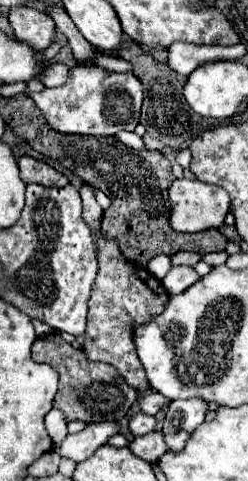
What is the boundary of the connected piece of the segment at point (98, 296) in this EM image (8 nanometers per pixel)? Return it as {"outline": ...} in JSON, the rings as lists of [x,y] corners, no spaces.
{"outline":[[[83,185],[79,193],[83,199],[83,219],[93,231],[93,241],[97,243],[97,251],[99,251],[99,271],[97,271],[97,281],[93,283],[93,291],[89,299],[83,353],[91,361],[113,365],[121,373],[121,377],[129,383],[129,387],[135,387],[135,391],[139,393],[147,393],[151,387],[149,387],[149,381],[145,379],[145,369],[141,367],[141,361],[137,359],[133,331],[141,323],[149,323],[149,319],[153,319],[165,309],[169,293],[165,291],[163,283],[155,275],[149,275],[147,269],[129,263],[119,251],[115,239],[101,235],[103,209],[97,205],[93,197],[93,187]]]}

